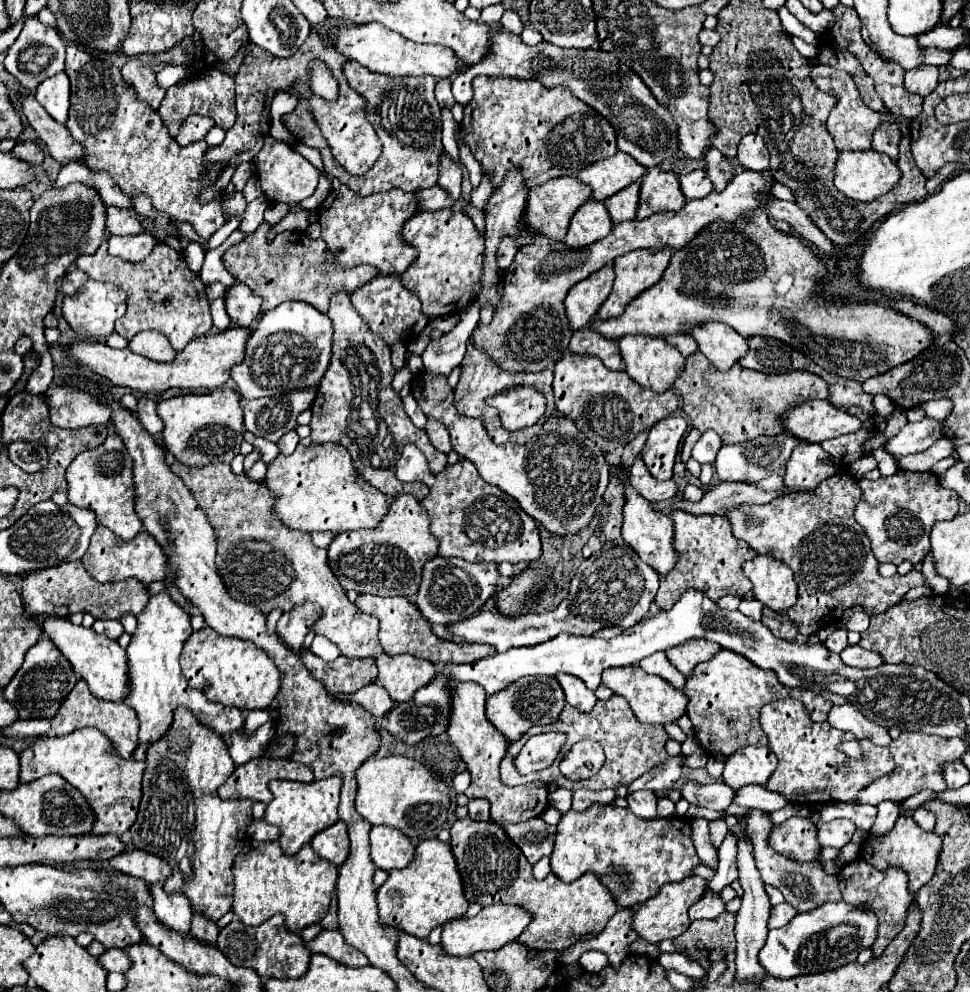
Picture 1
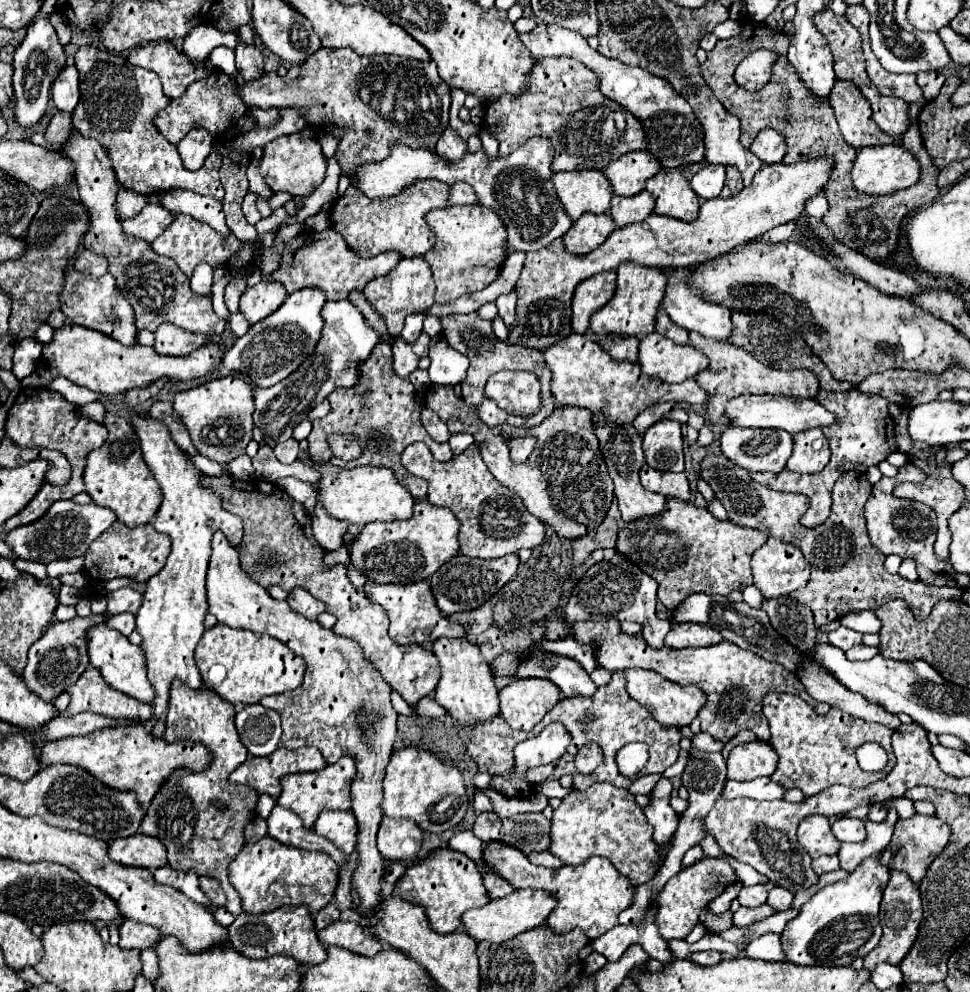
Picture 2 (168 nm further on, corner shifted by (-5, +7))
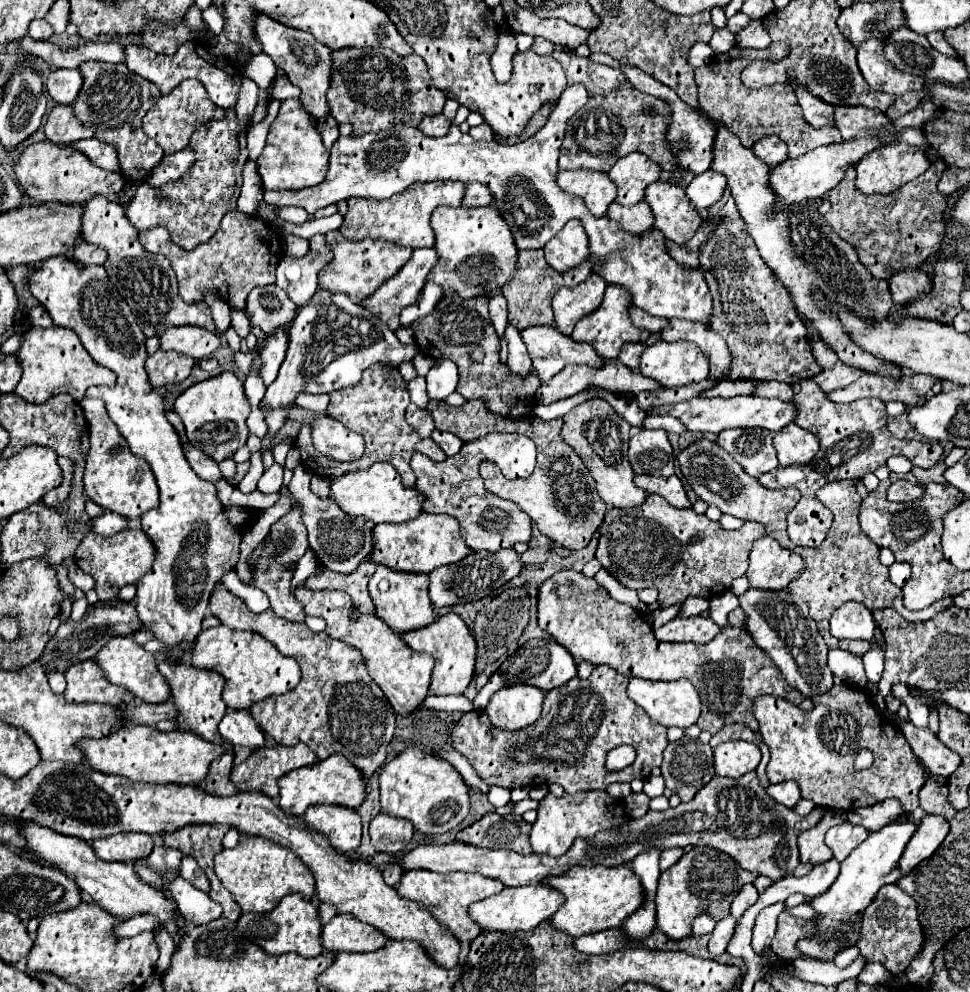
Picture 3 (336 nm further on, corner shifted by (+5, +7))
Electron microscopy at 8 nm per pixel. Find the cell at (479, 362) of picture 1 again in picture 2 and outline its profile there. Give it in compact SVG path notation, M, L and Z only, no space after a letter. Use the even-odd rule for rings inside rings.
M477 312L473 314L451 314L451 316L445 316L441 318L441 336L445 338L445 342L455 348L457 352L465 354L469 360L471 360L471 368L467 372L467 378L463 380L461 388L463 388L463 400L465 404L469 406L477 406L479 410L479 416L485 424L489 426L499 426L499 424L511 424L511 426L537 426L541 424L553 410L555 410L555 400L553 400L553 394L549 390L549 384L551 384L551 372L545 364L545 358L543 358L543 352L539 350L531 350L531 348L523 348L519 344L505 344L501 342L495 332L493 332L493 326L491 326L491 320L483 320ZM499 370L527 370L527 372L535 372L535 376L539 376L539 382L541 382L541 408L537 412L537 416L527 416L527 418L517 418L517 416L511 416L503 410L499 410L495 406L495 402L487 400L485 398L485 382L491 374L499 372Z

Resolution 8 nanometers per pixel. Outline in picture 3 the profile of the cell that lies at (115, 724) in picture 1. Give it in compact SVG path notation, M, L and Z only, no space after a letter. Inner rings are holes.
M85 660L81 664L73 664L65 672L67 690L65 700L73 704L95 702L95 704L113 704L125 706L133 700L133 694L121 686L113 686L105 680L103 672L93 664L93 660Z

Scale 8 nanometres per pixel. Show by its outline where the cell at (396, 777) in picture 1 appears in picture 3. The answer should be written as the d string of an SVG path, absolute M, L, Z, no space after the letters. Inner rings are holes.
M405 748L379 774L381 812L409 820L421 834L445 834L457 828L469 812L469 790L461 774L445 760L429 756L419 748Z

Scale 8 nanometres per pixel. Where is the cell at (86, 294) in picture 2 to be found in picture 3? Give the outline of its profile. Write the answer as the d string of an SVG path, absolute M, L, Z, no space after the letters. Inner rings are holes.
M55 256L39 264L37 272L29 280L31 284L31 294L43 304L45 310L49 310L49 316L53 318L55 326L71 328L73 332L79 334L85 350L103 366L113 370L117 374L117 386L107 388L107 386L95 386L87 388L85 398L101 398L105 402L109 418L117 424L119 432L125 436L129 442L129 448L135 456L143 458L157 480L159 492L161 492L161 502L157 508L145 512L141 516L143 530L147 536L151 536L157 556L153 562L153 568L137 582L137 598L135 598L135 610L139 616L139 622L143 624L145 630L153 632L153 636L163 642L169 650L163 650L163 658L169 662L183 662L185 660L185 650L181 648L181 642L193 642L195 636L201 632L201 620L207 612L209 604L209 594L213 586L221 580L221 576L237 566L239 560L239 544L241 536L239 532L221 516L221 502L215 492L215 484L199 478L193 468L189 468L189 462L185 460L185 454L181 452L179 436L175 428L167 422L165 418L165 408L163 408L163 398L159 396L157 390L151 388L145 372L145 336L135 324L131 308L125 304L125 300L119 296L119 292L109 284L109 278L105 274L103 266L81 266L73 262L67 256Z

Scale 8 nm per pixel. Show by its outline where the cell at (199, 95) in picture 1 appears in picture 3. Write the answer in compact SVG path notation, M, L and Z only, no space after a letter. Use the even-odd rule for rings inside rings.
M185 80L175 90L171 90L167 96L161 96L157 104L145 114L143 132L149 138L153 138L165 150L165 154L169 154L169 152L177 152L185 148L189 144L191 134L199 126L209 126L211 122L223 120L223 118L225 118L225 110L209 100L205 86L199 80Z

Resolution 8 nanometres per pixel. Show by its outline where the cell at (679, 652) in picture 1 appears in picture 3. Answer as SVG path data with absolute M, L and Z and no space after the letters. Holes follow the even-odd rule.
M691 616L691 618L673 618L665 626L655 630L655 638L661 642L695 642L707 644L711 642L721 628L705 616Z

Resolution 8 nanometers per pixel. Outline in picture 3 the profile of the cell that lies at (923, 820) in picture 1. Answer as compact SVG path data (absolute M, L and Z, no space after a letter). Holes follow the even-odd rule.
M835 684L829 692L813 698L815 708L811 712L799 710L795 704L787 702L779 696L757 696L753 700L753 714L759 722L759 732L763 742L769 746L771 760L767 764L767 778L771 784L793 780L801 788L801 796L813 800L821 808L831 810L855 810L863 806L873 806L887 798L895 798L901 802L905 812L913 812L919 806L917 794L925 784L921 776L921 762L911 752L907 740L903 738L901 730L891 722L885 720L871 704L867 694L851 684ZM861 748L869 748L875 754L875 762L867 770L853 770L853 760Z

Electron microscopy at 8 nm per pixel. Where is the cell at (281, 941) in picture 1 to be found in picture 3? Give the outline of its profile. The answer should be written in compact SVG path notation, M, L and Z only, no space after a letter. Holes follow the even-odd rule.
M297 894L285 896L277 908L273 908L267 914L241 914L237 920L237 930L257 944L261 950L267 954L285 954L285 952L295 952L305 958L313 958L323 952L321 946L321 924L319 924L319 912L317 912L317 902L307 902Z

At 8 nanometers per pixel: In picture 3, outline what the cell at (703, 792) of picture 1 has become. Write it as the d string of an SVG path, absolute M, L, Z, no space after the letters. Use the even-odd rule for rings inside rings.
M779 782L779 784L769 784L767 786L767 794L779 802L779 804L785 804L787 808L793 808L793 804L799 802L801 798L801 792L797 788L795 782Z

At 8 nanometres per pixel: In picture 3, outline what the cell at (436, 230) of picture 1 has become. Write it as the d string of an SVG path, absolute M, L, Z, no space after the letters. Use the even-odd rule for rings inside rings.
M441 206L431 216L431 228L435 232L437 264L429 272L429 280L439 284L445 294L457 294L463 298L475 298L483 292L501 288L511 280L511 272L517 262L517 246L505 220L493 206L485 208L449 208Z

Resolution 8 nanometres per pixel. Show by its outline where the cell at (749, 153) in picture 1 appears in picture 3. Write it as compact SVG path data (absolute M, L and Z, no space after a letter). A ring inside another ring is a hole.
M775 134L765 136L763 140L757 140L751 150L753 150L753 154L755 154L759 160L763 160L763 162L769 164L769 166L775 166L775 164L787 160L785 142L783 142L779 136L775 136Z

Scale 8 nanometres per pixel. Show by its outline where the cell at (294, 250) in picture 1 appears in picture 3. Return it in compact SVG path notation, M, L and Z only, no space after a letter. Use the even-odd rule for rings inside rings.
M331 230L325 234L327 246L333 252L333 260L319 272L319 288L329 292L341 292L347 294L353 302L361 302L373 288L379 288L397 268L401 268L409 256L413 254L411 248L401 248L397 244L389 244L385 240L361 240L351 242L345 240L337 230Z

